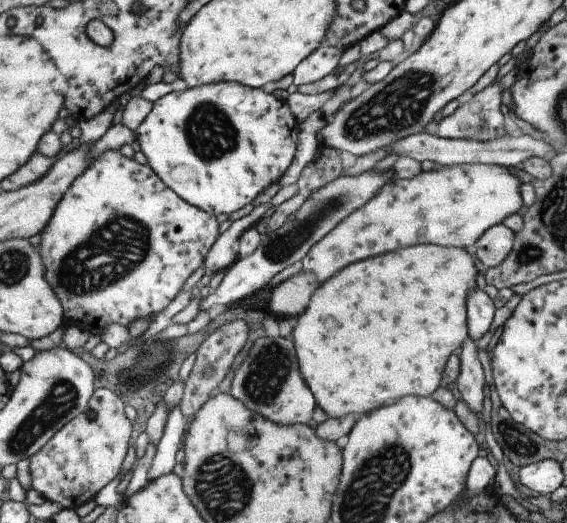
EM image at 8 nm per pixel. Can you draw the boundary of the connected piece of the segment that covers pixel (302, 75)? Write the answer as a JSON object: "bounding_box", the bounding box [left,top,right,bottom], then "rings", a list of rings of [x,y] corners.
{"bounding_box":[292,38,341,87],"rings":[[[326,38],[322,39],[322,43],[306,59],[302,59],[292,71],[293,84],[298,87],[303,83],[304,85],[314,83],[328,73],[337,73],[341,52],[336,47],[326,44]]]}

